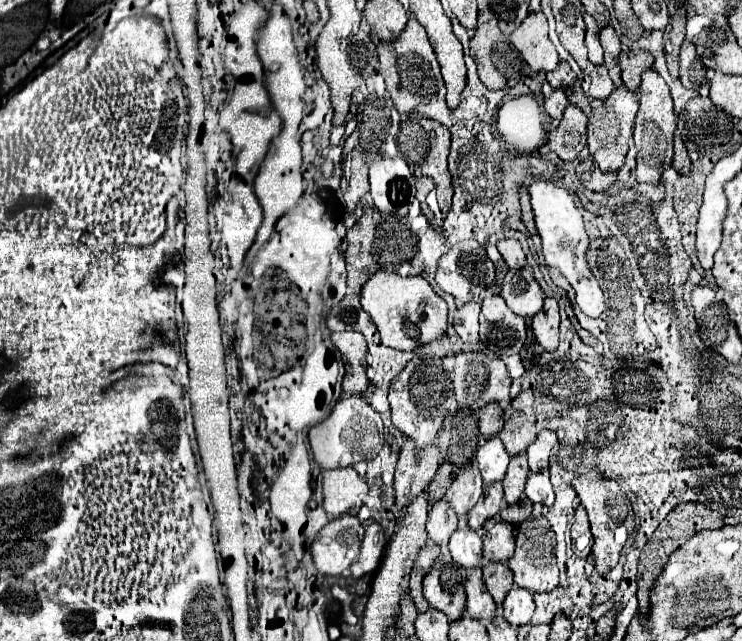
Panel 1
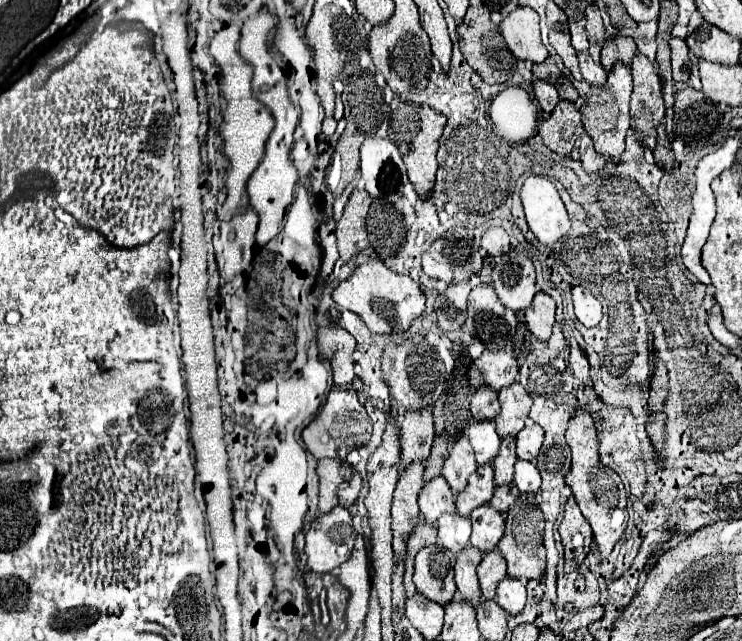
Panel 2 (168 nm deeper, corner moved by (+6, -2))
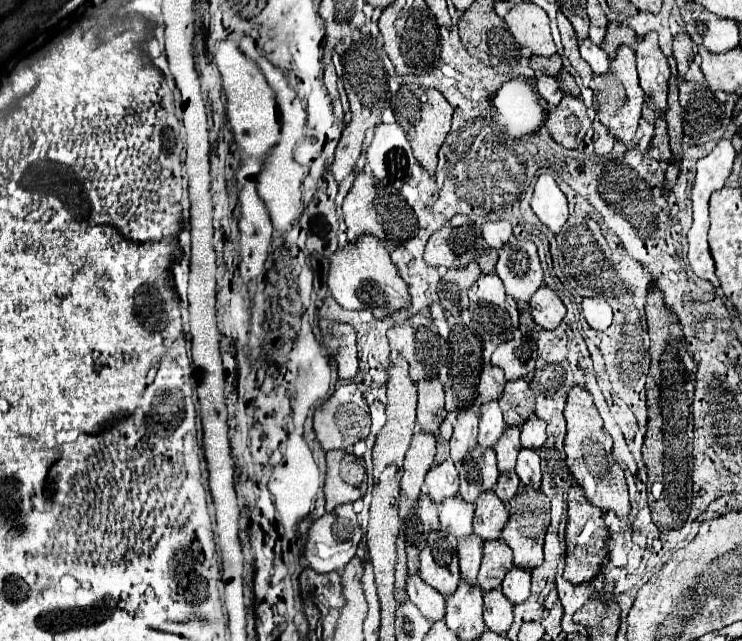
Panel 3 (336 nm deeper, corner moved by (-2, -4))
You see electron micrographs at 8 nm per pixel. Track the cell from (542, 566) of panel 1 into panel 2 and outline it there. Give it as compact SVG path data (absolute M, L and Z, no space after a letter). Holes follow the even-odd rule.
M517 500L509 512L507 512L507 528L505 536L499 542L499 550L503 558L507 560L507 574L511 578L517 578L521 582L537 580L545 576L545 546L543 546L543 530L545 530L545 520L543 514L537 506L537 502L527 502L527 500Z

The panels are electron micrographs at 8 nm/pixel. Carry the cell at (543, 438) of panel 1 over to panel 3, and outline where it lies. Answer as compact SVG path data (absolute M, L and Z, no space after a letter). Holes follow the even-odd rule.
M533 414L533 416L521 426L521 446L523 446L523 448L531 448L531 450L539 450L545 440L547 440L545 422Z

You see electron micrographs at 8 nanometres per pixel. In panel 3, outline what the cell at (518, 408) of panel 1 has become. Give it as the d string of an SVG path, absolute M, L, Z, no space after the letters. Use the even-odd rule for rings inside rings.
M517 378L505 384L499 406L509 426L521 426L535 410L535 394L529 390L529 384L523 378Z

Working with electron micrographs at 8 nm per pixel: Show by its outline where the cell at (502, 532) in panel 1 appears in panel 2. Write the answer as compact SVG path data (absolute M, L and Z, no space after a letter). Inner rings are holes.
M489 504L483 508L477 508L471 512L473 522L473 534L471 534L471 546L485 552L491 552L497 548L501 536L505 534L505 518L497 510L493 510Z

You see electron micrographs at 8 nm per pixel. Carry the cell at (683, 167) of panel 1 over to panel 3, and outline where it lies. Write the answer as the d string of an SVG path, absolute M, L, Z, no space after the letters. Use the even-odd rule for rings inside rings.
M657 118L655 120L655 134L651 138L649 156L655 158L655 160L663 160L663 162L669 162L669 158L671 158L669 134L667 134L667 122L665 122L665 118Z

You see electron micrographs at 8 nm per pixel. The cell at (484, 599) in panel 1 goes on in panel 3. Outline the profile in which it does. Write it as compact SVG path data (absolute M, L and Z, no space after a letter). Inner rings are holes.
M471 534L469 538L459 540L457 556L459 556L459 566L461 566L461 576L471 584L477 582L481 554L483 554L483 540L477 538L477 534Z

